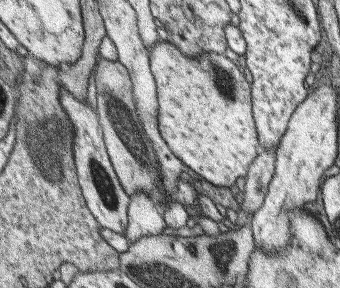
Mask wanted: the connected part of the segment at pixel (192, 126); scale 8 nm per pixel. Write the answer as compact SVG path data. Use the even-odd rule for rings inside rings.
M198 68L198 70L153 70L156 80L158 80L158 94L160 94L160 130L162 130L162 136L164 140L168 142L168 146L172 148L172 152L186 164L190 166L194 172L202 174L208 182L220 187L235 188L238 178L246 178L250 170L250 164L254 162L254 158L261 152L258 152L258 146L262 148L262 144L258 142L258 132L256 132L256 124L254 124L254 116L252 116L252 85L246 76L244 71L240 68Z

